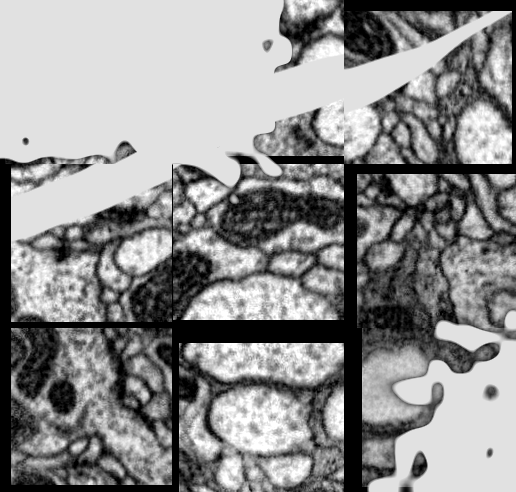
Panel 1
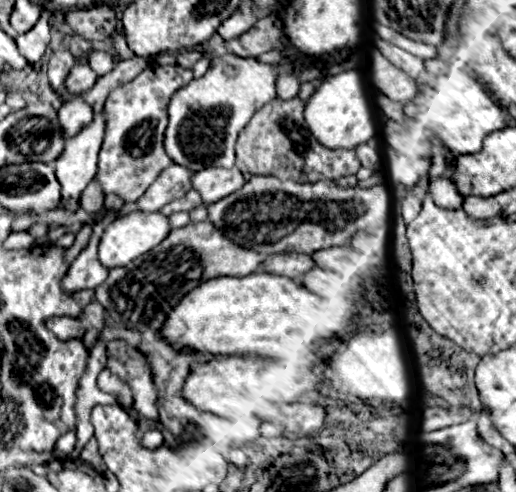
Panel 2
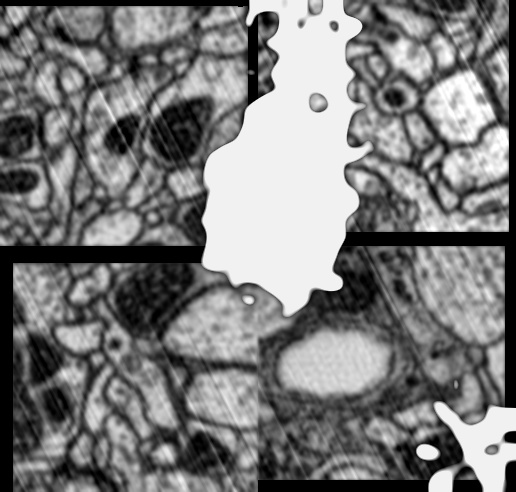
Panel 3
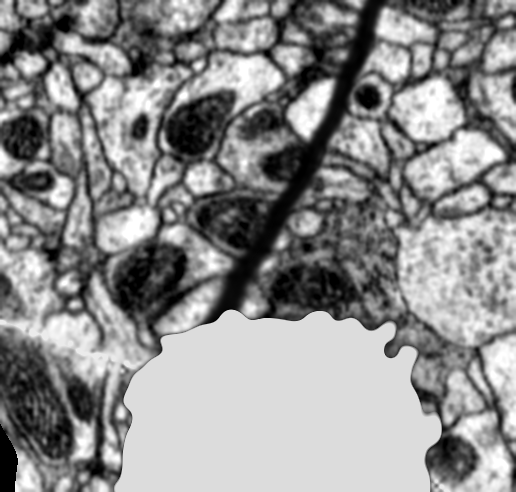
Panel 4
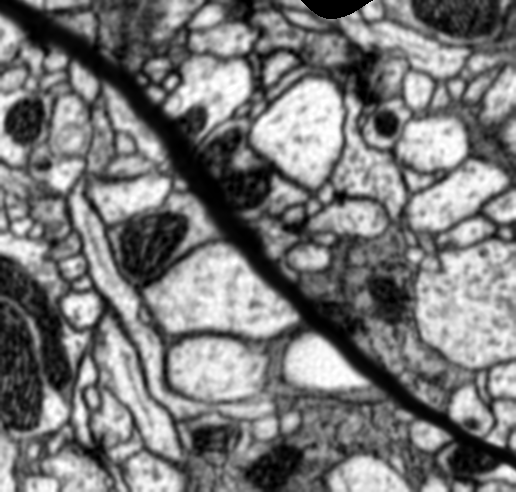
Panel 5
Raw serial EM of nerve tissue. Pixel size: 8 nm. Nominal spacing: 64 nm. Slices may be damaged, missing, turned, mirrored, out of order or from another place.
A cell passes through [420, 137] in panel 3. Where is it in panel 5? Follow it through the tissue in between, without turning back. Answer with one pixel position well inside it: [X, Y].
[415, 181]

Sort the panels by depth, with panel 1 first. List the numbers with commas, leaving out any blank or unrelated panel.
1, 2, 3, 4, 5

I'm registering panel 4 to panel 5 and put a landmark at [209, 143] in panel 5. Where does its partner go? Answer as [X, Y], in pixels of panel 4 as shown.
[239, 121]

